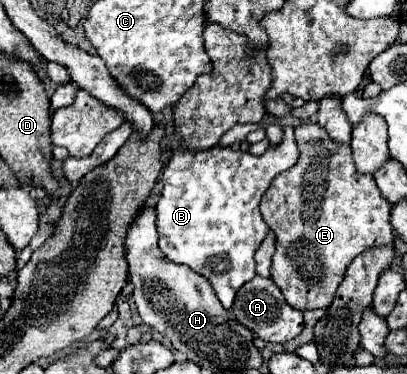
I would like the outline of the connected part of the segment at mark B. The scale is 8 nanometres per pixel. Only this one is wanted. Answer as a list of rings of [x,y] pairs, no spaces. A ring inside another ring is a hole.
[[[284,126],[284,140],[280,146],[270,146],[262,156],[252,156],[250,152],[240,152],[240,150],[232,150],[228,146],[212,146],[208,150],[190,150],[184,148],[182,136],[174,130],[170,134],[170,150],[172,156],[166,164],[166,168],[160,174],[160,180],[164,184],[162,196],[158,200],[156,206],[156,226],[158,226],[158,246],[164,252],[166,258],[170,258],[172,262],[180,262],[192,270],[196,270],[198,274],[206,276],[212,282],[212,288],[218,296],[218,300],[222,302],[222,306],[226,310],[232,308],[234,296],[236,292],[254,278],[254,252],[260,246],[260,242],[264,240],[268,226],[262,220],[260,214],[260,198],[262,194],[270,188],[272,180],[280,174],[286,172],[290,166],[294,166],[298,162],[298,146],[294,142],[294,130],[292,126]]]

